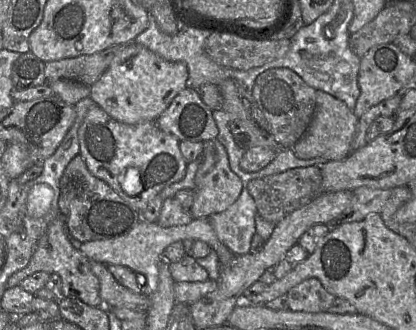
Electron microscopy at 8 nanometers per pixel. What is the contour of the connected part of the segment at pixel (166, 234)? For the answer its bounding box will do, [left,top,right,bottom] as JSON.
[79,218,235,296]

